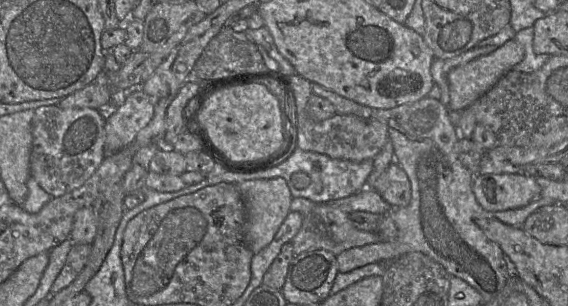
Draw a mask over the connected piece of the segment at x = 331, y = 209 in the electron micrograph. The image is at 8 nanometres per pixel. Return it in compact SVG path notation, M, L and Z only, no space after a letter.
M293 198L290 210L302 215L302 226L291 240L294 256L316 249L327 250L337 256L350 248L382 242L377 233L357 229L349 218L349 212L338 207L316 203L306 198Z

